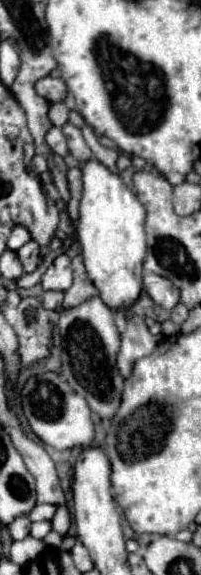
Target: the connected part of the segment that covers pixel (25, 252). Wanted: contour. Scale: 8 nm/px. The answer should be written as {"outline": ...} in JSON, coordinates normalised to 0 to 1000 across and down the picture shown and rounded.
{"outline":[[[144,419],[124,423],[95,437],[85,437],[85,447],[124,468],[124,475],[154,475],[184,468],[194,454],[204,454],[204,443],[194,443],[194,426],[174,419]]]}

